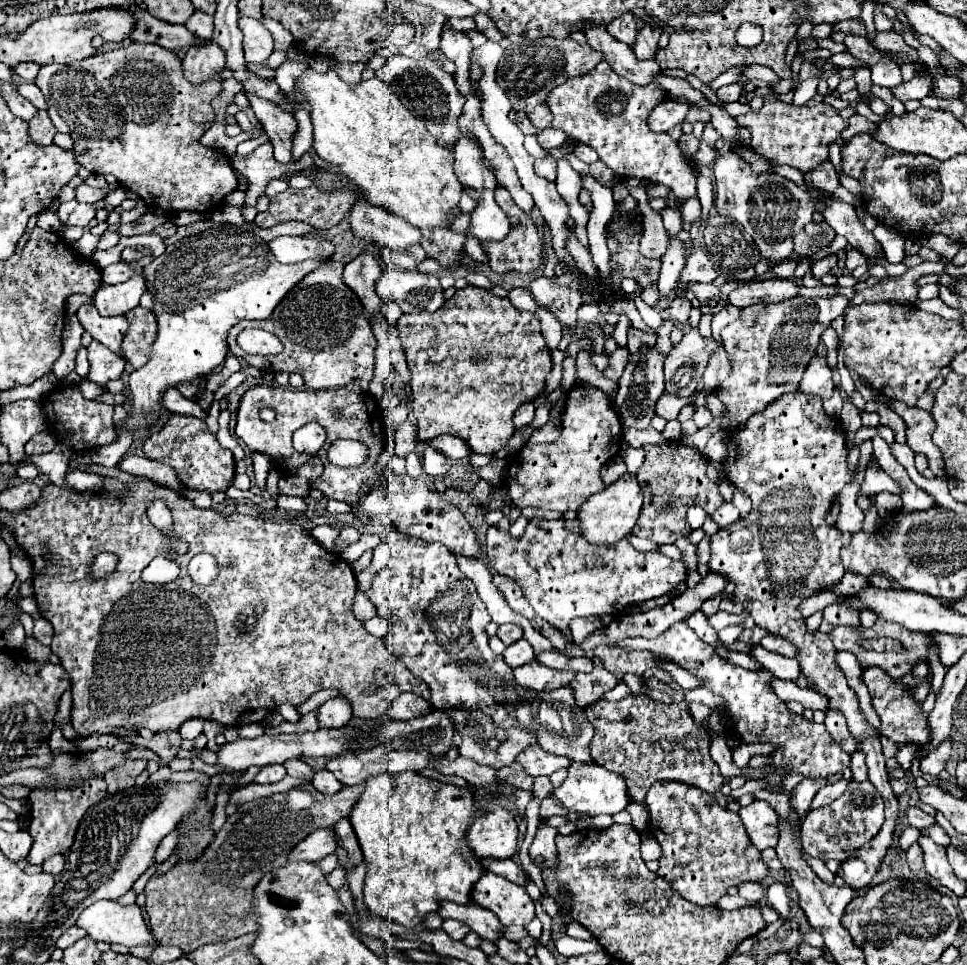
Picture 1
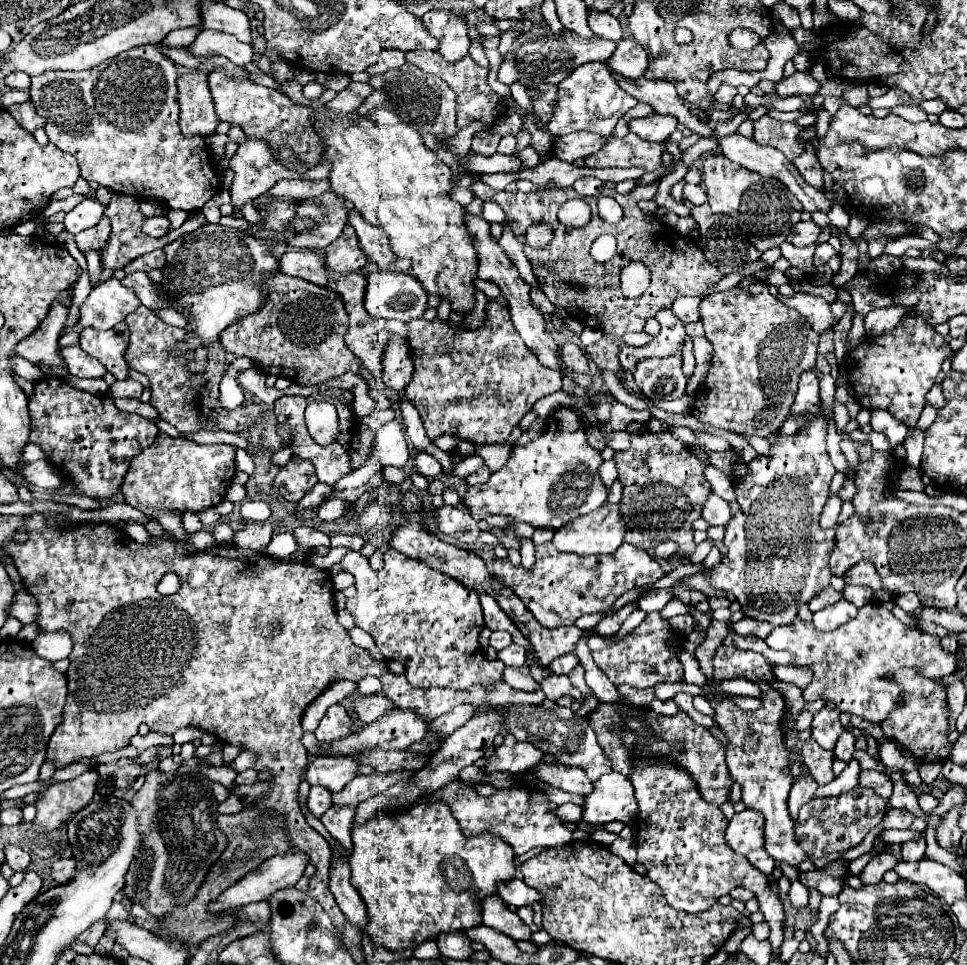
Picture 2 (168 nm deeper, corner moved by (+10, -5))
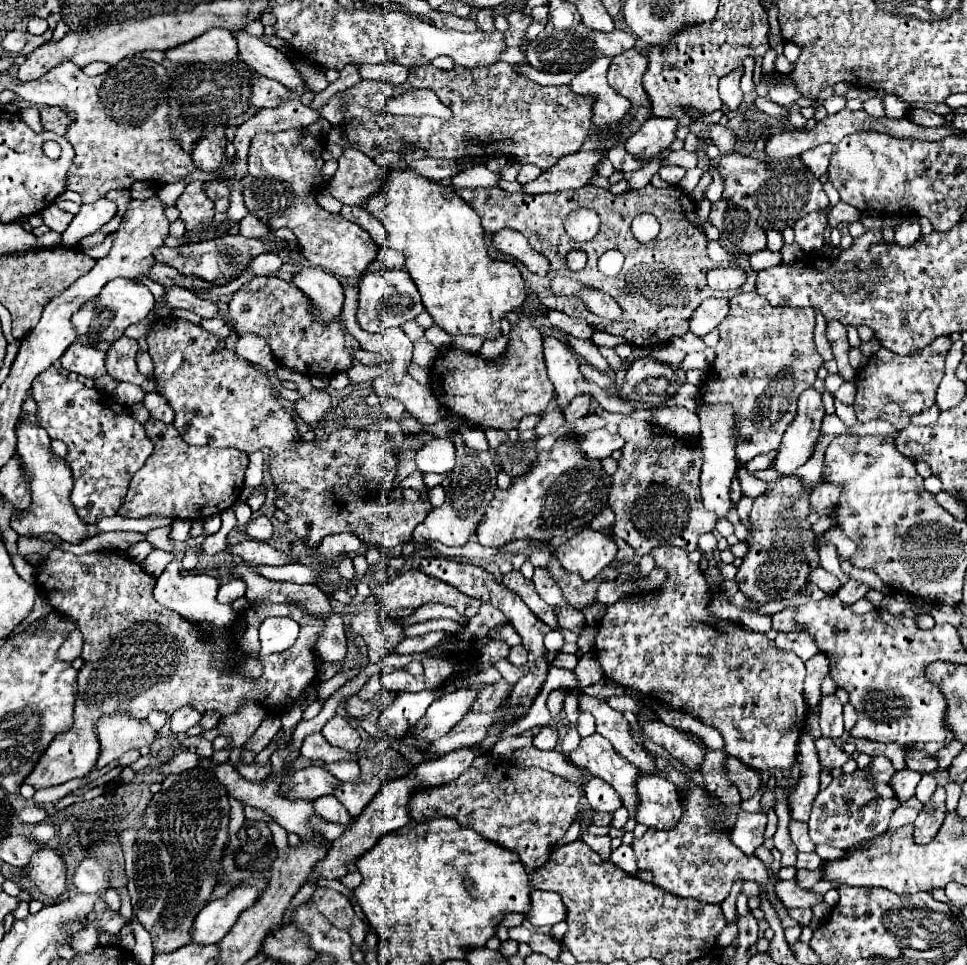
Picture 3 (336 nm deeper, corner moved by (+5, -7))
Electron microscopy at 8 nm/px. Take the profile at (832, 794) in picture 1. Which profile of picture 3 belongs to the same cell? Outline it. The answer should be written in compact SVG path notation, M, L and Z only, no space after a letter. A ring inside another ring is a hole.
M883 755L873 757L873 761L865 767L865 771L867 771L867 777L869 777L869 779L883 781L883 783L887 783L887 781L891 779L891 775L895 773L891 761L889 761L887 757L883 757Z

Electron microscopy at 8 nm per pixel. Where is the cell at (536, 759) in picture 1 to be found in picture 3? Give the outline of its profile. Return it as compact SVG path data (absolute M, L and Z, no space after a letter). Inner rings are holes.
M591 777L585 785L583 785L583 793L589 799L589 805L595 811L615 811L617 807L621 807L621 799L619 795L613 791L613 787L609 787L609 783L605 783L603 779Z

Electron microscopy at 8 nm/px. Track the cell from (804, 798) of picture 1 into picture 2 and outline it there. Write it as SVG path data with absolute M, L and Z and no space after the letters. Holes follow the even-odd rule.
M810 773L798 775L793 781L788 796L788 809L794 819L797 819L800 808L814 798L817 788L818 784Z

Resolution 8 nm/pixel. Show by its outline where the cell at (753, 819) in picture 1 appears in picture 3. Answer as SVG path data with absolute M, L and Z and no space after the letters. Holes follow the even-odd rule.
M739 811L737 821L731 829L731 841L745 855L751 855L759 845L763 845L765 825L767 825L767 815L763 811L759 811L759 813Z

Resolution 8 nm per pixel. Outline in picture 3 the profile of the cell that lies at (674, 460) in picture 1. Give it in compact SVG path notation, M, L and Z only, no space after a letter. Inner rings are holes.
M627 419L619 423L619 435L625 439L625 447L609 493L609 503L617 517L613 533L631 545L637 557L659 545L695 551L697 539L703 533L713 531L717 523L717 517L701 503L701 445L693 445L691 439L675 437L659 425Z

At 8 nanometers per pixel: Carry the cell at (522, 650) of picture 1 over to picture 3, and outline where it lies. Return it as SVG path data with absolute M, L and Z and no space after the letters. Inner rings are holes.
M517 645L517 647L511 647L511 653L507 655L507 659L513 663L513 665L525 665L527 663L527 651L523 645Z

